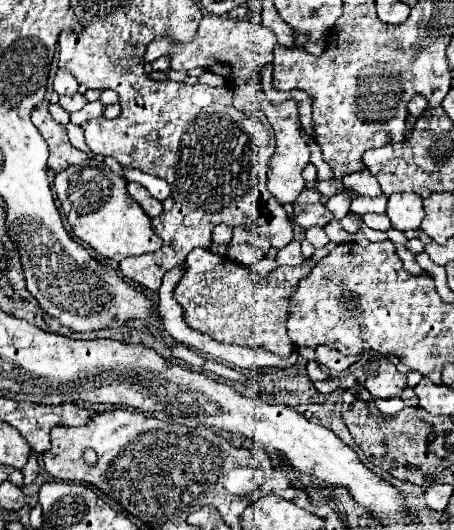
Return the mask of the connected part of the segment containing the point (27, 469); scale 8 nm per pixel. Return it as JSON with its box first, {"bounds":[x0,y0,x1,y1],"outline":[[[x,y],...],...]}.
{"bounds":[22,454,38,484],"outline":[[[30,454],[28,462],[24,464],[22,474],[24,474],[24,484],[32,484],[34,478],[38,476],[38,462],[36,462],[36,456],[34,454]]]}

